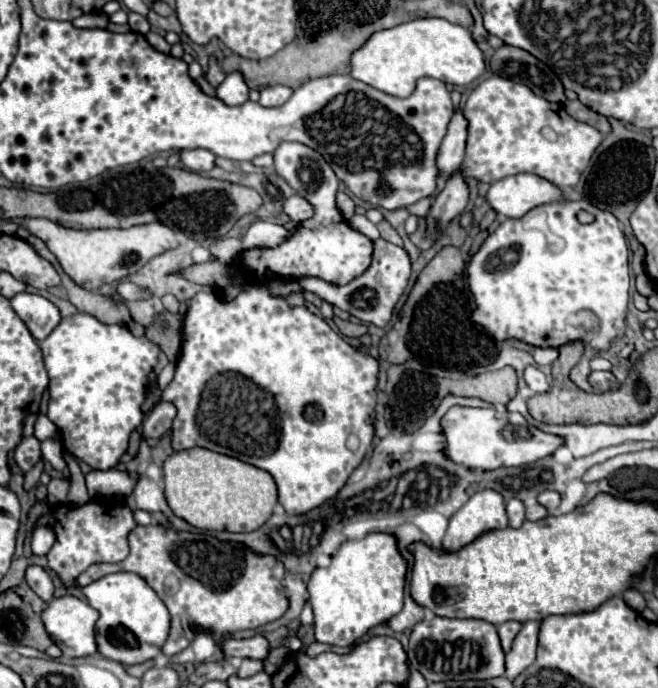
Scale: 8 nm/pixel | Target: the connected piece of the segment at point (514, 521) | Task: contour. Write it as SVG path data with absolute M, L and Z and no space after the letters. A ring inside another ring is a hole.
M510 499L506 503L506 513L510 519L510 527L520 527L524 521L524 505L518 499Z

